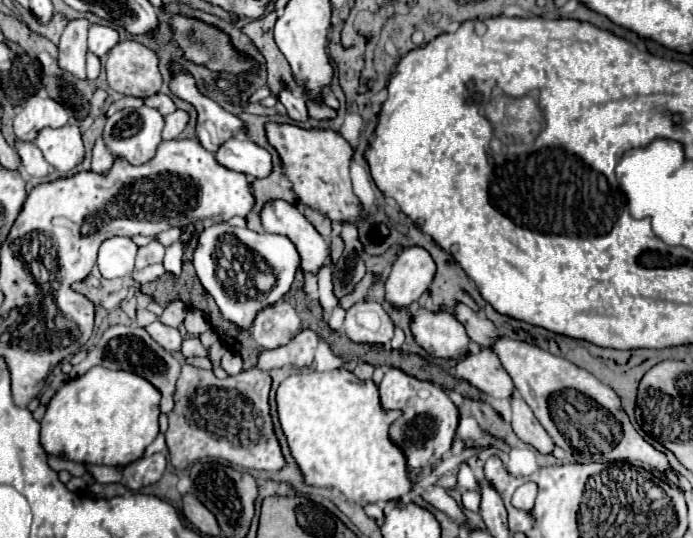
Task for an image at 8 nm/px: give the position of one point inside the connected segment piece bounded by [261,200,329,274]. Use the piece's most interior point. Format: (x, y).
(279, 217)

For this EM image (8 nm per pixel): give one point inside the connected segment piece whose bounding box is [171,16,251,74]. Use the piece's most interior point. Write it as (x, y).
(203, 44)

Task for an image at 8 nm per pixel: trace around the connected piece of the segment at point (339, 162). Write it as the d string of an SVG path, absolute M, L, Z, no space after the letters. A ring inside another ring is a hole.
M265 124L267 142L279 152L281 164L285 168L285 178L293 184L293 192L299 202L325 214L333 222L355 222L361 212L361 204L351 188L349 178L349 162L353 156L353 148L345 138L341 138L335 130L321 128L299 128L295 124Z

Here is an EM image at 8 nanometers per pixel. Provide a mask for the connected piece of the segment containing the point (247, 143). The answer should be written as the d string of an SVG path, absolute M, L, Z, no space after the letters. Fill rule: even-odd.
M235 134L227 142L223 142L215 152L215 160L229 170L251 174L255 178L263 178L271 172L269 152L243 134Z

